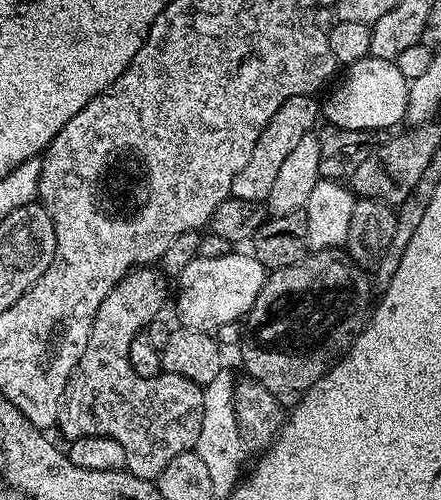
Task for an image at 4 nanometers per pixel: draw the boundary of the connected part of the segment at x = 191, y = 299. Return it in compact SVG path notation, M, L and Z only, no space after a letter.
M235 250L223 258L203 259L197 257L183 268L177 277L179 290L175 312L182 328L212 333L226 322L244 319L259 296L267 269L256 256L241 254Z

